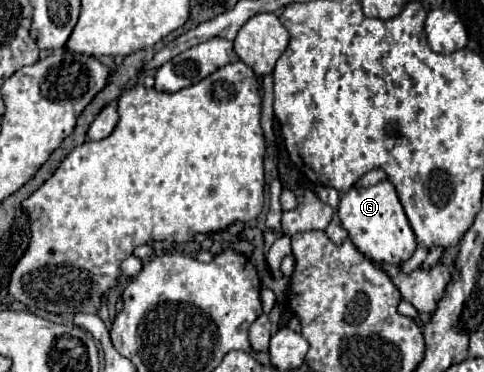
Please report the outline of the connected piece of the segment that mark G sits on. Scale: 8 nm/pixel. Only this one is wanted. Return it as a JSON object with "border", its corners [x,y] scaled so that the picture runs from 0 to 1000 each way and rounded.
{"border":[[[787,487],[767,503],[729,503],[705,524],[696,578],[705,589],[709,616],[717,616],[721,642],[729,659],[750,680],[762,685],[775,707],[804,707],[829,712],[837,707],[862,664],[862,637],[845,610],[845,589],[829,556],[824,524],[804,487]]]}

